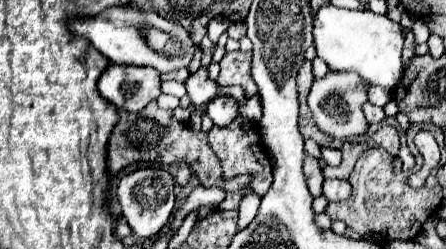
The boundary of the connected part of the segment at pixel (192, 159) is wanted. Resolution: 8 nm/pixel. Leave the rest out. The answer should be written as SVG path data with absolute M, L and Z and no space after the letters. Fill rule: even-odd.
M156 101L148 103L140 113L128 113L120 109L118 115L120 119L108 139L108 155L106 155L108 175L116 175L122 167L134 161L156 161L160 165L186 163L188 167L192 167L192 171L198 175L204 187L224 185L222 165L218 155L210 151L210 143L206 143L206 135L208 135L206 131L196 133L190 125L178 125L178 123L170 125L170 111L160 109ZM154 121L156 121L156 129L154 129Z

